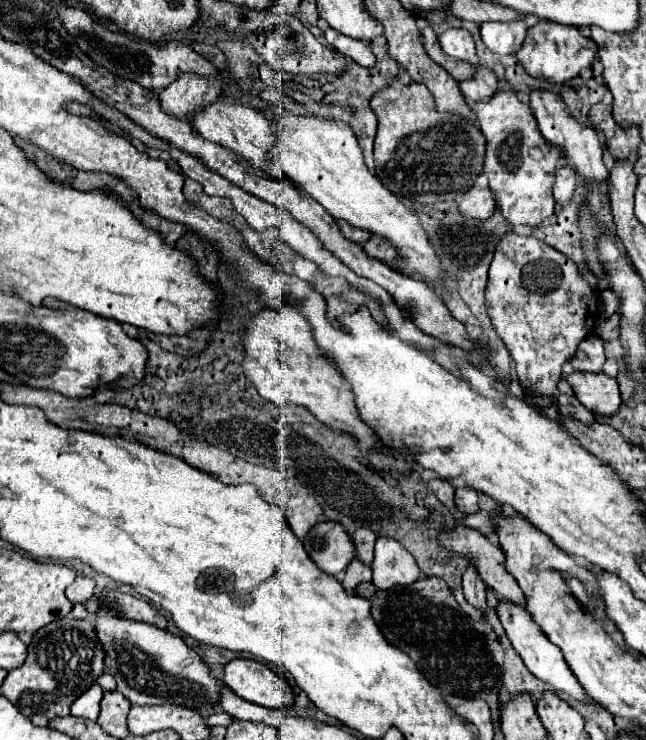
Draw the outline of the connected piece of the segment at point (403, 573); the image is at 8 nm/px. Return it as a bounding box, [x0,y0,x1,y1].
[371,537,421,589]

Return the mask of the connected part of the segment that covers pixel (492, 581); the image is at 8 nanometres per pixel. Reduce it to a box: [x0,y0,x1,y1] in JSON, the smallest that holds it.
[439,523,525,607]

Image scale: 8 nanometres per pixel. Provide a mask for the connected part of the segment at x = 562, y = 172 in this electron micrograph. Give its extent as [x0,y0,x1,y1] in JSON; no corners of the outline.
[553,167,575,203]

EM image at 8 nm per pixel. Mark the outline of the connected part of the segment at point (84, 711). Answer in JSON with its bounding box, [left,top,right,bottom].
[71,685,103,721]

